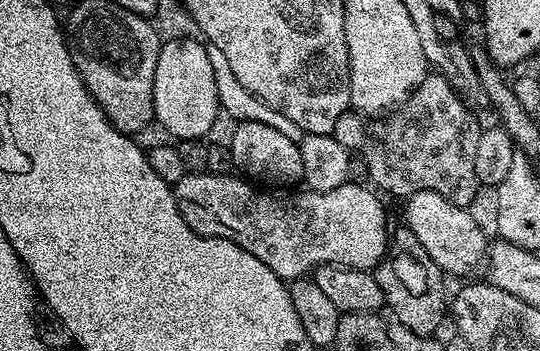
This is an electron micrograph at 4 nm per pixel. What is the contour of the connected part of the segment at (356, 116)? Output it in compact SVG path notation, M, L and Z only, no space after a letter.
M427 73L410 99L381 120L357 112L342 114L340 120L336 120L333 136L351 155L362 157L366 174L379 191L387 190L399 200L421 190L440 192L440 196L452 200L452 204L470 208L480 191L476 176L476 140L480 125L458 103L457 96L442 78L445 77L441 73Z

